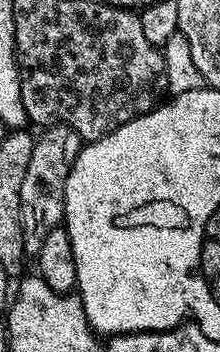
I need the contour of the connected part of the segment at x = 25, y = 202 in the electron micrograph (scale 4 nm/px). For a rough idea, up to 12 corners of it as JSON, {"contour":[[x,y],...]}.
{"contour":[[64,124],[34,141],[20,185],[24,250],[63,223],[64,186],[84,143]]}

